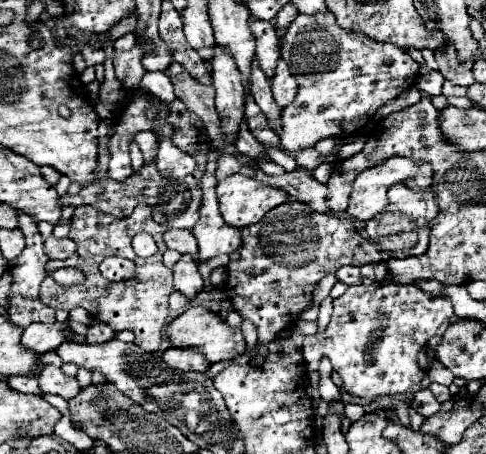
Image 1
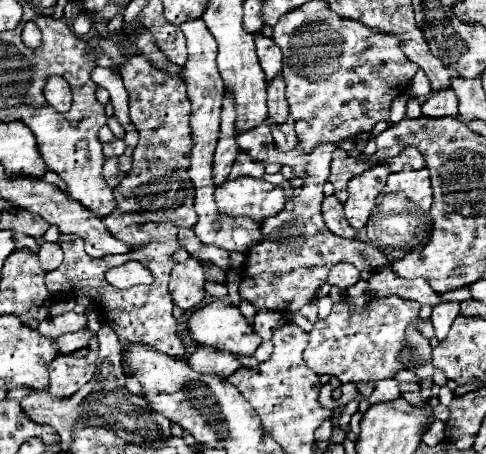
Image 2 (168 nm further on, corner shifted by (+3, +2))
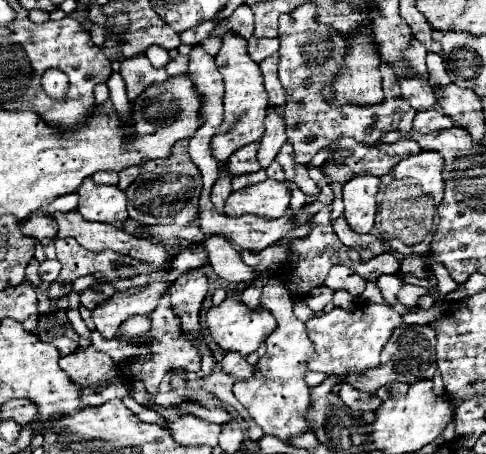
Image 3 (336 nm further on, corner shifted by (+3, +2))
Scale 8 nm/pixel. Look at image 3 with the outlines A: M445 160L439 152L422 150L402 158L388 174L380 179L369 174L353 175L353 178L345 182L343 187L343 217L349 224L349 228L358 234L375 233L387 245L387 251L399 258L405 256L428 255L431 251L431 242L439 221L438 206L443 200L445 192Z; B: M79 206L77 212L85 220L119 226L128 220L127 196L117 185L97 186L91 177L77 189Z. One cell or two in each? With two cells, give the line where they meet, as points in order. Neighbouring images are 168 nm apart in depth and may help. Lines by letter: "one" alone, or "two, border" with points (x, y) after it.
A: two, border (379, 179), (376, 205), (372, 231)
B: one

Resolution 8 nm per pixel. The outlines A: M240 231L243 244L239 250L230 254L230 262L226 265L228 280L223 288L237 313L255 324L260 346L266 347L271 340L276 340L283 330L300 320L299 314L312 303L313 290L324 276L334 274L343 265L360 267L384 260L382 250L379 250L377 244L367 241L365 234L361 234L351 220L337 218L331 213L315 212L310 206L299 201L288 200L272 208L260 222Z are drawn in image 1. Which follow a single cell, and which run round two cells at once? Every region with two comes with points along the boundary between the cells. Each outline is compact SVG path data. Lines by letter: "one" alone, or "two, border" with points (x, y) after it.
A: one

